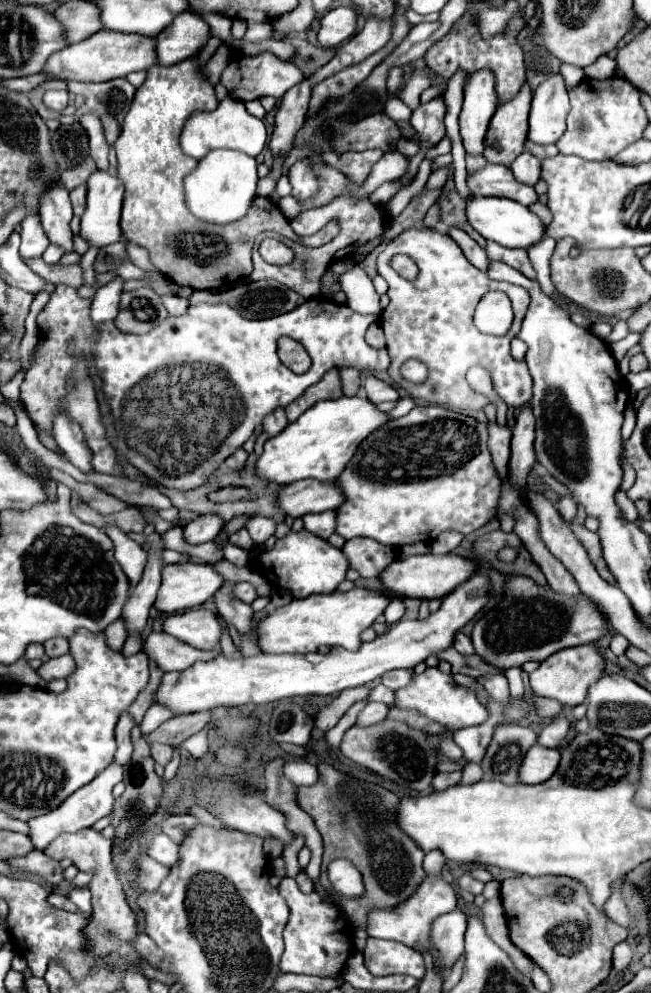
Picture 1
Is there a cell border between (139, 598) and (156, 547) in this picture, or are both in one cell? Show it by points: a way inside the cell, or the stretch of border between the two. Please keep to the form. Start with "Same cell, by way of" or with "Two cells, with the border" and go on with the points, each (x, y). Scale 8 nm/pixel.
Same cell, by way of (149, 573)

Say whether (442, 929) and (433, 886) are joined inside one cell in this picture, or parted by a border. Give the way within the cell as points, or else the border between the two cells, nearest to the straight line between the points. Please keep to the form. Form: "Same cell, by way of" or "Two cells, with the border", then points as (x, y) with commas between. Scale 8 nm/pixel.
Two cells, with the border (449, 970), (444, 965), (440, 952), (432, 945), (430, 933), (434, 921), (439, 916), (451, 913), (459, 906)

